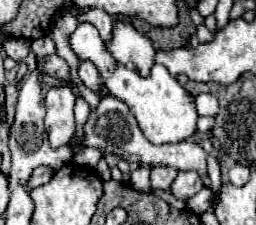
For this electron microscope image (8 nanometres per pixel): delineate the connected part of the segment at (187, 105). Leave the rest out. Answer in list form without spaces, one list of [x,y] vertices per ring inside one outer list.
[[[88,22],[78,24],[78,28],[70,34],[68,40],[70,40],[70,48],[80,60],[90,60],[98,68],[108,92],[128,104],[134,118],[138,120],[138,126],[142,128],[144,136],[152,144],[174,144],[174,142],[182,142],[194,136],[196,120],[198,120],[194,98],[178,84],[174,76],[168,74],[164,66],[156,64],[148,78],[138,76],[134,70],[128,70],[126,66],[118,64],[106,50],[102,50],[100,34],[96,26]]]

